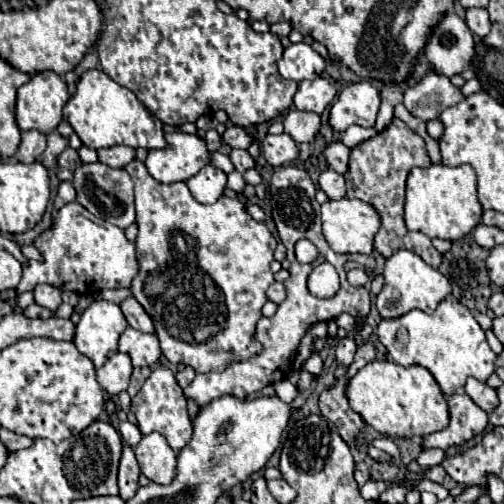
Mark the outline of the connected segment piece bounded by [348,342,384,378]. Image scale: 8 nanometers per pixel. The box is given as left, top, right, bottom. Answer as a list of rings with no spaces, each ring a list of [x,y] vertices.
[[[370,342],[362,344],[362,346],[356,350],[356,358],[354,358],[354,362],[350,364],[350,368],[348,368],[348,378],[352,378],[352,376],[356,374],[356,370],[360,370],[362,366],[366,366],[368,362],[372,362],[372,360],[380,360],[380,358],[384,358],[384,356],[378,354],[376,348],[374,348]]]

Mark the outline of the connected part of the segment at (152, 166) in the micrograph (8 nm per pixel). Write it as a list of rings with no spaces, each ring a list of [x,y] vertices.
[[[172,132],[164,136],[168,144],[174,144],[166,150],[150,150],[146,158],[148,174],[158,182],[186,182],[192,178],[202,166],[206,166],[208,150],[202,138],[184,134],[184,132]]]

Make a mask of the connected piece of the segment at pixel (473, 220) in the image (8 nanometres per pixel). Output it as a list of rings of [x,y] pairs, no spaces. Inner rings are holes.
[[[432,164],[430,168],[412,168],[406,182],[404,220],[408,230],[418,230],[430,238],[460,240],[470,234],[482,218],[482,206],[476,194],[476,172],[472,166],[462,164],[456,168]]]

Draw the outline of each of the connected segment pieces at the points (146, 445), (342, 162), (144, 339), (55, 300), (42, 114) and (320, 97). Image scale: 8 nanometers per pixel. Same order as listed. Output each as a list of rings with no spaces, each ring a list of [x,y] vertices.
[[[154,432],[152,436],[144,436],[138,446],[134,446],[136,460],[140,464],[142,474],[162,486],[168,486],[176,476],[176,452],[168,446],[164,436]]]
[[[332,142],[326,146],[326,160],[330,168],[334,168],[338,174],[348,172],[348,158],[350,158],[350,148],[346,148],[342,142]]]
[[[126,328],[118,340],[118,352],[132,358],[132,366],[152,366],[160,358],[160,346],[156,334],[146,334],[134,328]]]
[[[38,284],[36,288],[34,288],[34,300],[36,300],[36,304],[40,304],[40,306],[44,306],[44,308],[48,308],[48,310],[56,310],[58,306],[60,306],[60,290],[56,290],[56,288],[52,288],[50,284]]]
[[[40,72],[18,90],[16,122],[20,130],[48,134],[62,122],[62,108],[68,102],[64,80],[54,72]]]
[[[326,78],[316,80],[302,80],[298,86],[298,92],[294,96],[294,104],[298,110],[310,110],[316,114],[322,114],[334,100],[336,88]]]

